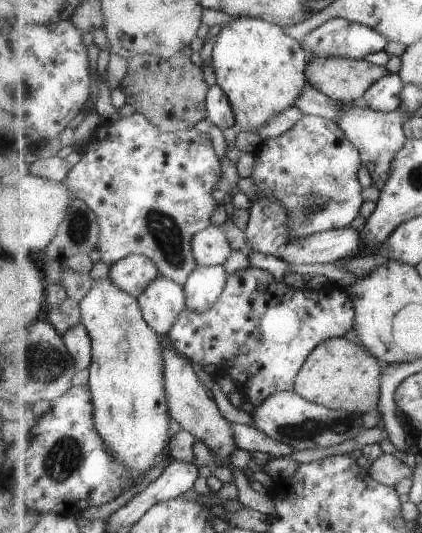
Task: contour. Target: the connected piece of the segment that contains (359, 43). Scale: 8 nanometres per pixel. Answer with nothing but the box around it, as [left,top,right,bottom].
[301,18,389,59]

